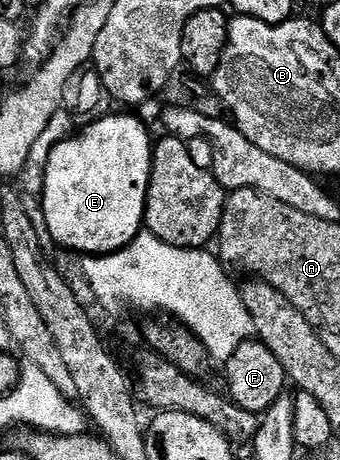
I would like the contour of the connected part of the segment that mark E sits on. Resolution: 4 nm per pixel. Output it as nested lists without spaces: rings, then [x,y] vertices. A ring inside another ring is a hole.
[[[112,114],[109,118],[105,116],[97,117],[95,120],[89,121],[84,131],[73,133],[65,142],[58,144],[54,148],[54,152],[50,152],[48,163],[42,168],[44,174],[44,222],[43,229],[46,231],[47,237],[57,242],[60,246],[65,246],[68,250],[77,250],[83,256],[99,256],[102,254],[112,254],[116,250],[121,250],[124,246],[130,245],[135,240],[136,235],[141,233],[144,226],[144,205],[148,199],[148,181],[150,180],[150,172],[152,171],[152,147],[154,138],[148,135],[148,130],[136,118],[131,118],[128,114]]]

